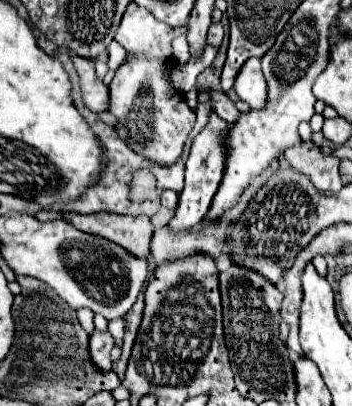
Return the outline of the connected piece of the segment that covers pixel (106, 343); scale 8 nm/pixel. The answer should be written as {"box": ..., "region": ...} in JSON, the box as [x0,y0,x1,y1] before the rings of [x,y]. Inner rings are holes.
{"box":[89,329,115,371],"region":[[[95,329],[91,333],[89,351],[91,351],[93,363],[97,363],[97,367],[101,371],[109,371],[111,369],[111,349],[113,349],[113,345],[115,345],[115,337],[109,331]]]}

